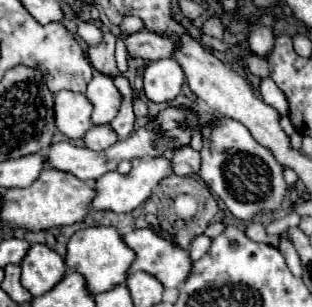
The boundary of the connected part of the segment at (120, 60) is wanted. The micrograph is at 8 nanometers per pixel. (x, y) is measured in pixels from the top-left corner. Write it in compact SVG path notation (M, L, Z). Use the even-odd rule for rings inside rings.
M121 36L117 38L117 68L121 72L127 70L127 48L125 48L125 40Z

